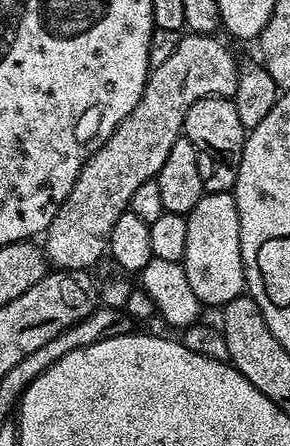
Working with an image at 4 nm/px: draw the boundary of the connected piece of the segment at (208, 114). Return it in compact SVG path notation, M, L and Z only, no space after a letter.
M208 96L197 100L187 118L183 135L195 146L199 158L199 178L203 178L206 192L232 192L239 178L239 162L243 158L243 146L247 129L239 120L234 101L228 96Z

